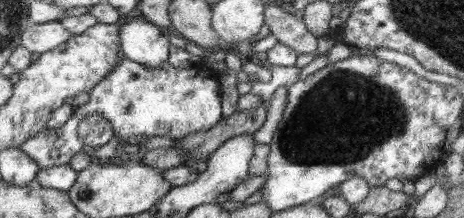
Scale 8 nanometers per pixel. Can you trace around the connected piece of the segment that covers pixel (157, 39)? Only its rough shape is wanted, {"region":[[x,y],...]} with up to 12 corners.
{"region":[[138,16],[118,33],[128,59],[149,68],[166,64],[170,42]]}

